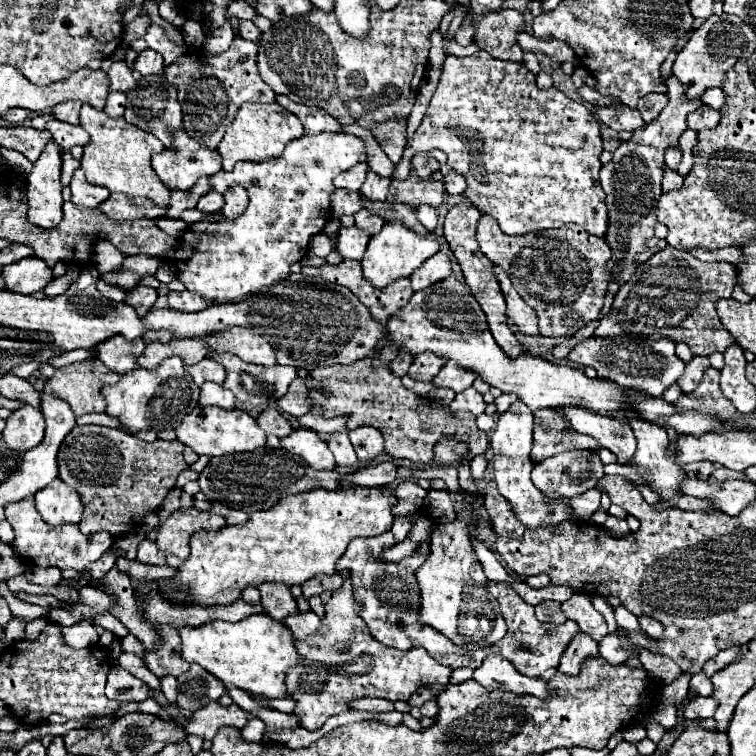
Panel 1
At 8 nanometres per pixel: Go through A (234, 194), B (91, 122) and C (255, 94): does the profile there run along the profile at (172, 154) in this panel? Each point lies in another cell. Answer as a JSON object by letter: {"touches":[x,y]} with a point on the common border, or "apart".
{"A":"apart","B":{"touches":[156,173]},"C":{"touches":[197,141]}}

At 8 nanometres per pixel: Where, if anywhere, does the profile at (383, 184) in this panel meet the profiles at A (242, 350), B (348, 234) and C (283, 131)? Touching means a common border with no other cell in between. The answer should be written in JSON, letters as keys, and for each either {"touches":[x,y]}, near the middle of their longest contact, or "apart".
{"A":"apart","B":"apart","C":"apart"}

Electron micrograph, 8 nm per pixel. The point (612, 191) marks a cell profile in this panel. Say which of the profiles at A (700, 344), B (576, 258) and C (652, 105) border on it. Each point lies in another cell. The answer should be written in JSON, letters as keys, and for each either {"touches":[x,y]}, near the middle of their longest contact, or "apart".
{"A":{"touches":[630,277]},"B":{"touches":[607,260]},"C":{"touches":[661,110]}}

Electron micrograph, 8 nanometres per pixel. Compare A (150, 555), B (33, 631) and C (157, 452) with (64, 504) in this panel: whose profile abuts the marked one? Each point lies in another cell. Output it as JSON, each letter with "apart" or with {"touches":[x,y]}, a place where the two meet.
{"A":"apart","B":"apart","C":{"touches":[77,493]}}

